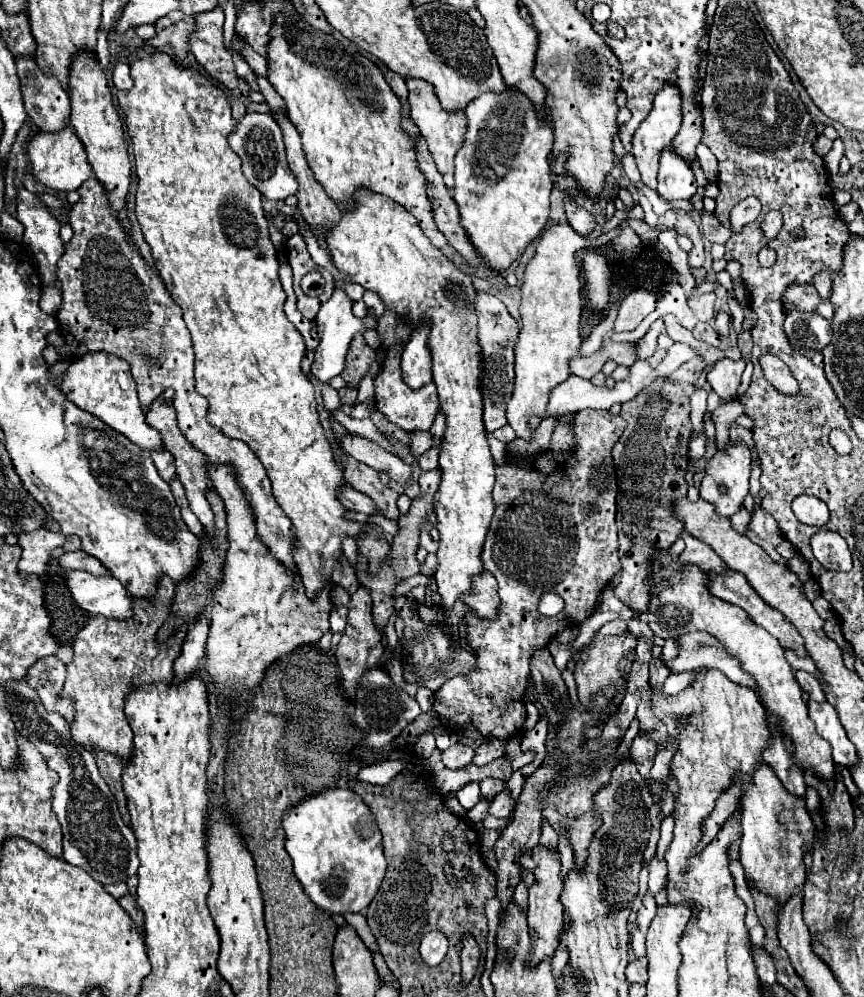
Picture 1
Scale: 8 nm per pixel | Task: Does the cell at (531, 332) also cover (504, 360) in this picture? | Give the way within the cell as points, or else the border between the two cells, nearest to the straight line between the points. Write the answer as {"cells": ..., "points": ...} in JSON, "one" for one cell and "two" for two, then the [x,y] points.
{"cells":"two","points":[[507,423],[507,405],[510,398],[512,398],[515,384],[515,349],[521,330],[520,322]]}

